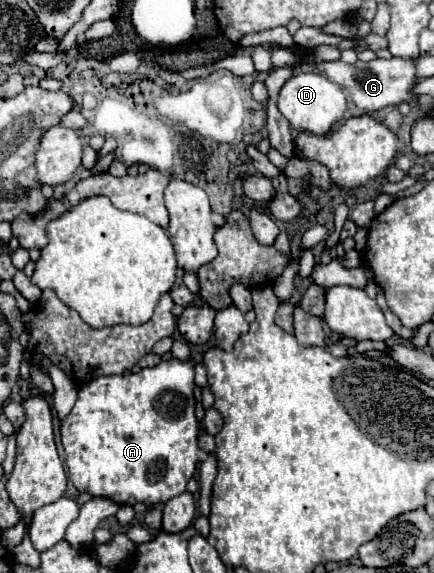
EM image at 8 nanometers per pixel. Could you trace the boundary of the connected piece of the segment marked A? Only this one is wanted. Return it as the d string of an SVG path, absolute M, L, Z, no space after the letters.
M176 358L168 362L160 362L154 368L144 368L136 374L124 374L124 376L98 376L90 384L86 384L78 392L78 400L72 408L72 412L62 420L62 444L66 450L66 464L68 464L68 476L78 492L88 492L92 496L104 496L114 500L116 504L136 504L144 502L146 506L164 504L170 498L182 494L186 490L186 482L196 472L196 466L200 462L200 448L198 448L198 420L194 416L194 364L192 362L180 362Z

